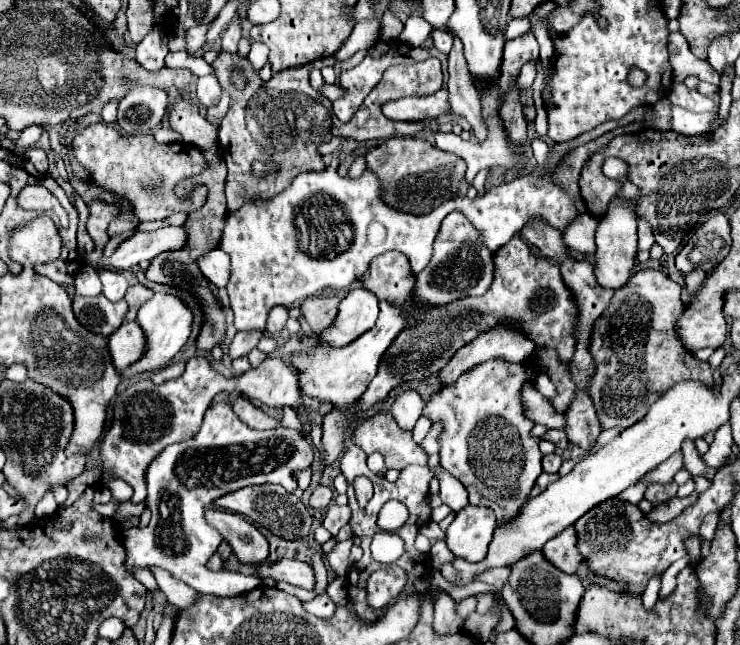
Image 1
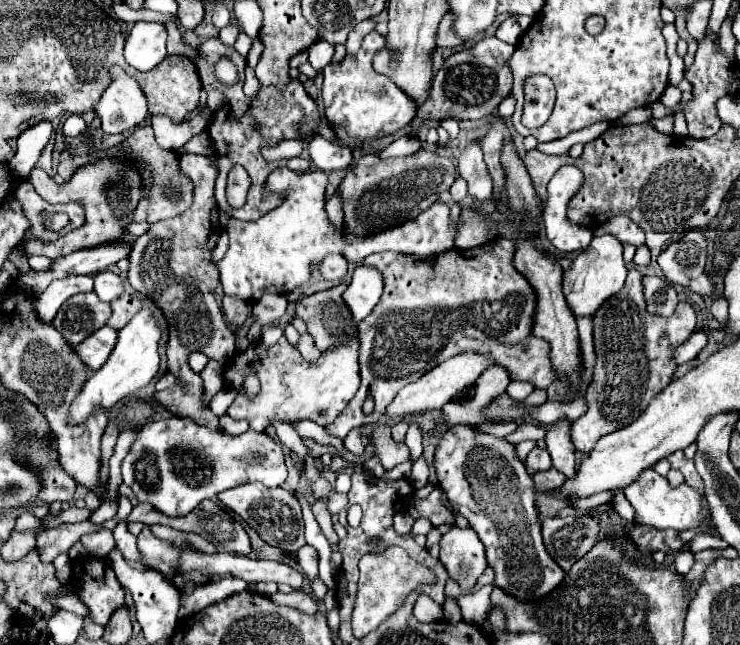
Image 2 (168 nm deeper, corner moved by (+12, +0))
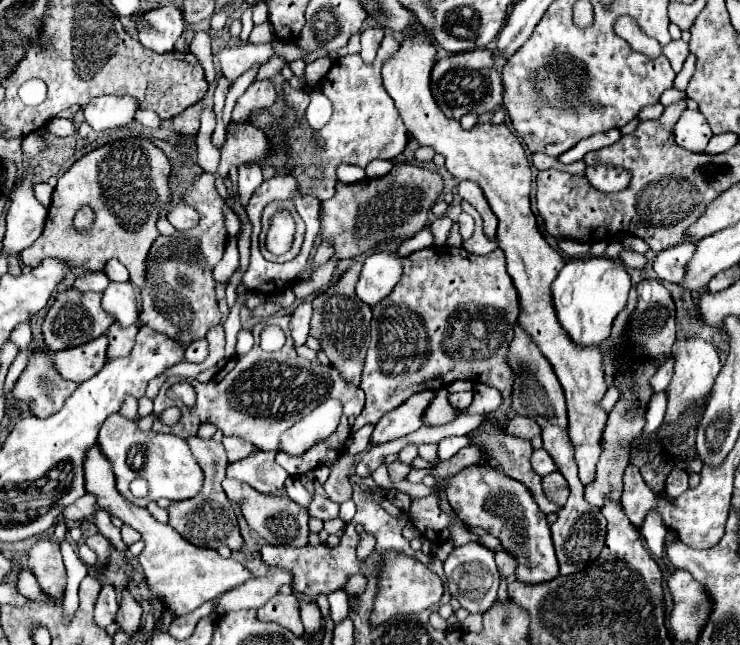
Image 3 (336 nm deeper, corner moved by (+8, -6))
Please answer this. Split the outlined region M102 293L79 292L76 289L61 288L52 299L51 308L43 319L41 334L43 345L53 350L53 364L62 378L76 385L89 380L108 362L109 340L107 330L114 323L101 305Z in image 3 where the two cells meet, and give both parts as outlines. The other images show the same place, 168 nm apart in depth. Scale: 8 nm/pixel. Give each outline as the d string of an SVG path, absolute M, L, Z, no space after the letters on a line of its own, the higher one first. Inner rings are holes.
M61 288L50 302L52 307L49 308L41 325L43 345L53 352L59 352L59 350L87 344L102 334L106 334L114 321L113 316L103 310L101 299L102 293L100 292L79 292L76 289Z
M106 334L75 348L53 352L53 364L62 378L76 385L89 380L108 362L109 340Z

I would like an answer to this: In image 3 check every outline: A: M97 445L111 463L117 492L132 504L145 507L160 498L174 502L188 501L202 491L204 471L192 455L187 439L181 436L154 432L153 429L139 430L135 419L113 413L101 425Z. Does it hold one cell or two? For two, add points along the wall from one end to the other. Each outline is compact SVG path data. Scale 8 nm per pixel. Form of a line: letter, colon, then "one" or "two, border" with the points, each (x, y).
A: one

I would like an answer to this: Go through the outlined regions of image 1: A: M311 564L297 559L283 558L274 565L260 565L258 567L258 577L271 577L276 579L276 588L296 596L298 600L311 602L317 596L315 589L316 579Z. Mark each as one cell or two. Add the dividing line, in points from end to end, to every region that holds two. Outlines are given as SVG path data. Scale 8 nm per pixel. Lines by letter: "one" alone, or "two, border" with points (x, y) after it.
A: two, border (277, 581), (282, 580), (295, 586), (313, 590)

